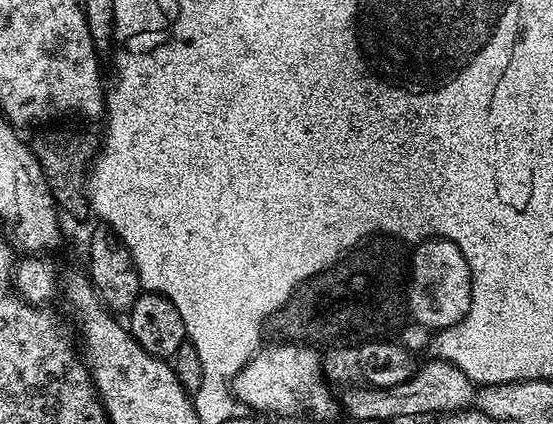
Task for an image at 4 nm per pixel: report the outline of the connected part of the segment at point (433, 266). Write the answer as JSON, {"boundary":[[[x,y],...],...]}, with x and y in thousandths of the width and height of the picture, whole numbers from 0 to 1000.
{"boundary":[[[761,564],[741,604],[741,675],[734,686],[734,724],[743,750],[779,776],[819,771],[850,729],[854,656],[839,592],[812,564]]]}

